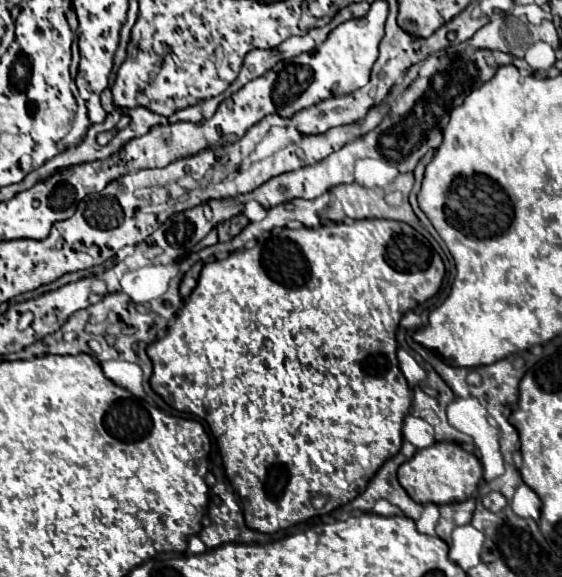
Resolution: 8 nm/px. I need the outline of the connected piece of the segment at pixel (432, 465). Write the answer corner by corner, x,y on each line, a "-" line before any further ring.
442,441
434,443
426,449
416,451
412,459
400,465
398,469
398,481
408,493
410,499
416,503
456,503
456,501
466,501
474,495
478,485
482,483
482,463
474,453
468,453
462,449
458,443

